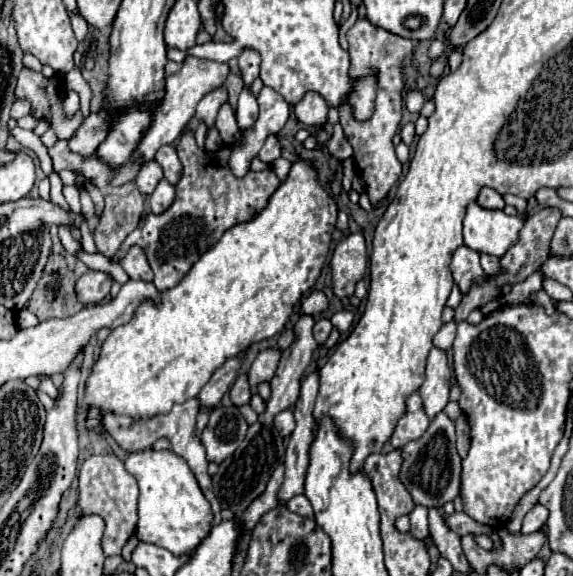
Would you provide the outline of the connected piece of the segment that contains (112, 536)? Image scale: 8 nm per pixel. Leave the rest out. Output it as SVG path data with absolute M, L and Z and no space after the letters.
M114 454L104 456L90 456L78 472L78 506L80 516L98 514L104 518L104 536L102 536L102 550L106 556L120 554L122 546L136 530L138 514L136 514L136 500L138 500L138 484L134 476L124 468L124 462Z

